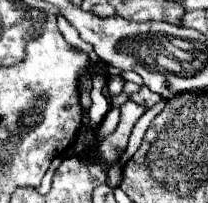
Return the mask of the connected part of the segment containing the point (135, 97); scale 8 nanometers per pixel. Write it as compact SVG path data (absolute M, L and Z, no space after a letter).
M141 86L141 90L135 92L135 94L131 94L129 98L131 98L133 102L137 102L137 104L147 106L147 108L151 108L153 104L157 104L157 94L151 92L151 90L147 90L147 86Z

